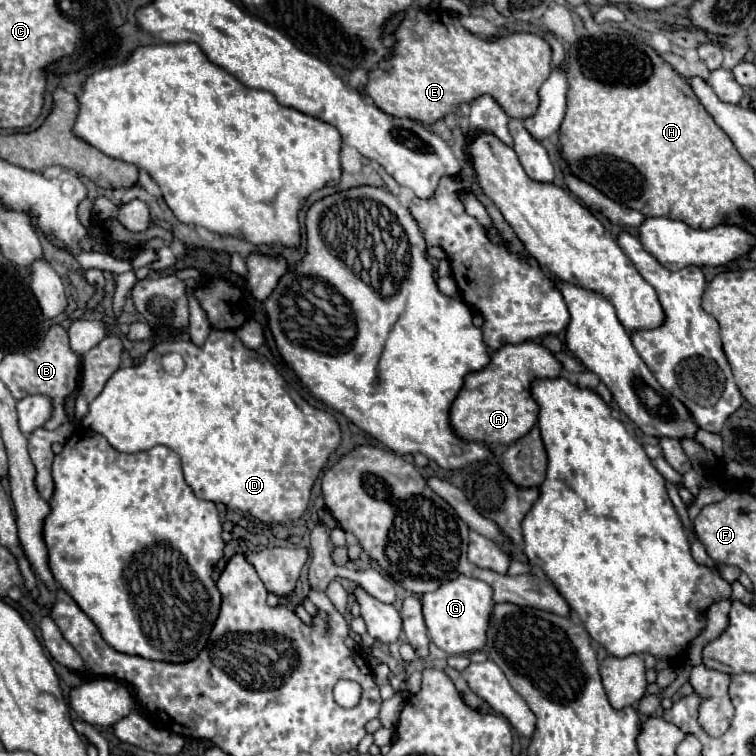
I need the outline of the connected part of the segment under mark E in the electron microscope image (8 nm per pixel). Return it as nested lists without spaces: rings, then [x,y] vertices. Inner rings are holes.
[[[419,12],[413,22],[403,20],[399,24],[399,28],[395,30],[395,44],[391,48],[391,54],[385,58],[385,66],[373,68],[367,74],[369,80],[365,92],[383,112],[399,118],[419,120],[425,124],[443,118],[447,112],[455,112],[463,102],[471,102],[481,94],[491,94],[511,118],[527,118],[537,110],[537,90],[549,74],[551,46],[535,32],[505,30],[505,36],[501,36],[501,40],[489,40],[465,30],[459,22],[459,16],[451,12]]]

